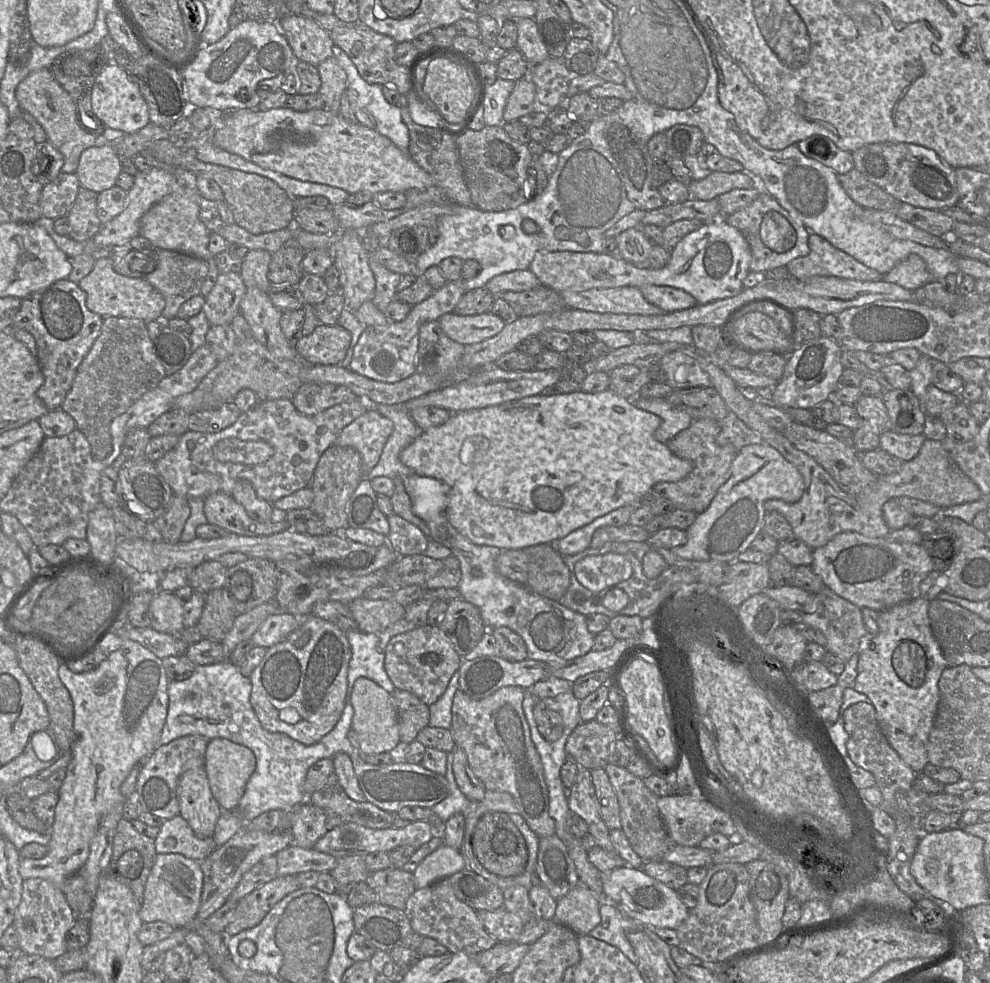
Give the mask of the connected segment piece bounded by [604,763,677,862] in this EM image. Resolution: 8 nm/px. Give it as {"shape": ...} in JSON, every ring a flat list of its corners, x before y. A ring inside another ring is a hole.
{"shape":[[608,763,604,769,618,798,621,829,632,849,644,862,661,860,661,857,677,844,669,835,660,815,658,796,644,784,642,778,633,775,625,767]]}

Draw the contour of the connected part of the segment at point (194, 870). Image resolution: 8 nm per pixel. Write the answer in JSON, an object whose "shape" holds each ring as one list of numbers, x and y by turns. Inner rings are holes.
{"shape":[[179,853,157,854,146,881,144,896,140,907,143,923,163,921,177,928,192,929,198,933,211,948,212,964,220,964,230,958,225,944,225,934,213,932,203,921,197,918,203,887,203,872,200,861,186,858]]}

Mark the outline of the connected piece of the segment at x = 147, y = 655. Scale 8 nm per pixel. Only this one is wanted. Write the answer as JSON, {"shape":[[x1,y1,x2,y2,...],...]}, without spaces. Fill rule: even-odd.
{"shape":[[124,639,119,650,110,653,92,671,72,672,67,664,60,663,58,675,68,689,74,707,73,729,75,740,70,748,72,759,66,768,66,777,58,791,54,823,50,828,48,853,39,859,20,858,19,874,23,880,41,878,63,891,66,880,85,865,90,845,100,821,120,801,125,801,120,787,131,770,139,766,159,746,168,710,168,683,162,659,140,643]]}

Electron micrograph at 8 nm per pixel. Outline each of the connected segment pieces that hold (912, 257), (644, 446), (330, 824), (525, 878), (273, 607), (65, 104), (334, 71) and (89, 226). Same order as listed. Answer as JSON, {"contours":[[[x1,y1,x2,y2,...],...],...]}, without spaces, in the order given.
{"contours":[[[910,254,882,277,882,280,886,282,897,284,911,291,933,280,924,260,917,254]],[[580,389,558,395,535,395,499,405,488,406,459,413,452,413,449,420,437,427,421,431,419,436,400,453,401,462,419,476,437,479,450,488,446,517,450,524,476,545,494,546,501,550,525,549,539,544,553,544,569,533,589,524,593,520,627,504,641,502,659,482,678,482,693,470,689,460,675,456,666,443,659,442,654,434,661,418,639,409,632,400,607,389,587,393]],[[334,772,329,775,323,787,308,796,305,802,325,812,327,830,349,822,370,829,387,829,392,827,396,817,396,814,384,811,367,800,357,802,350,799]],[[487,811,477,820,472,850,481,866,499,878,509,878,529,889,535,882,539,837,520,814]],[[272,600,248,612,237,614,233,627,221,641,227,655,229,656,240,642,250,639,268,616,279,612,281,612,280,608]],[[50,68,31,72,16,89,16,98,23,111,31,114,43,127,47,141,64,156,63,173,76,173,82,152,95,146,96,138,83,129,77,118,76,105,69,93,56,81]],[[331,56,318,65,321,78,319,93,325,100,325,109,340,113,340,101,347,89,347,74,337,59]],[[80,186,76,200,68,212,69,237,86,243,103,225,97,216,98,194]]]}

